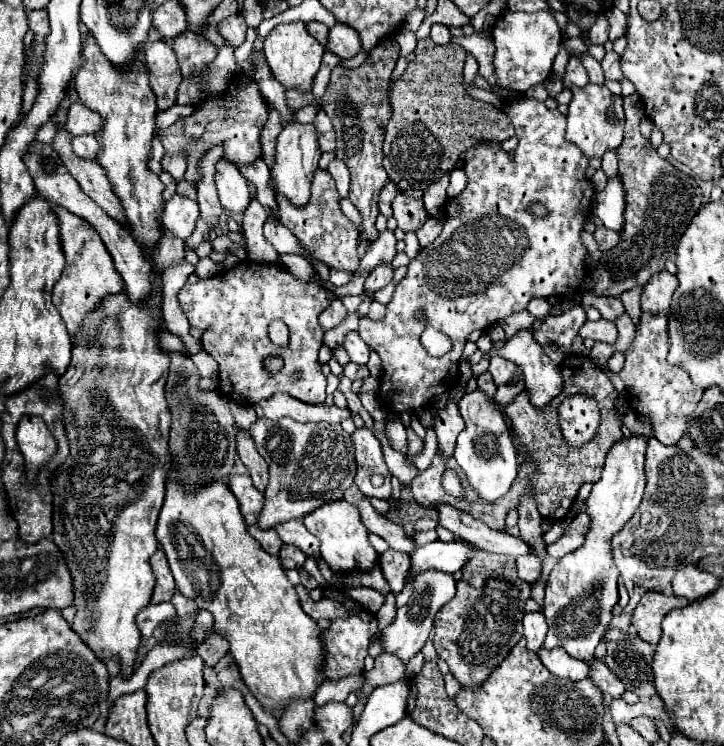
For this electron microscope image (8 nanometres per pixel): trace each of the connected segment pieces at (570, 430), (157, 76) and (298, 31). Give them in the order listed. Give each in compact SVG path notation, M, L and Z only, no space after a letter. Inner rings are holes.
M571 394L561 402L557 414L559 414L559 428L567 446L581 448L595 438L601 414L593 396Z
M145 42L145 60L151 72L151 88L157 96L157 110L167 110L175 104L177 88L183 82L177 56L165 42Z
M291 22L275 26L263 42L267 64L273 76L285 84L285 88L301 88L303 92L311 92L311 80L321 66L321 56L325 52L323 44L319 44L307 30L305 22Z

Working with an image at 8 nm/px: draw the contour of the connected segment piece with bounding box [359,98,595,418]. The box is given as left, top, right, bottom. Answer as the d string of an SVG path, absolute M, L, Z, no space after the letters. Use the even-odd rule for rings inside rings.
M523 98L523 100L517 100L515 104L509 104L505 108L507 116L511 119L515 130L517 130L517 138L519 138L519 144L515 148L515 156L511 158L509 152L505 152L497 142L491 142L491 144L485 144L485 146L471 146L467 152L465 152L465 172L467 172L467 178L469 178L469 184L467 188L451 198L447 204L445 204L445 226L443 226L443 232L439 234L439 238L429 244L427 248L421 248L419 256L409 264L409 270L407 270L407 276L397 284L395 288L395 294L391 298L391 302L387 304L387 314L383 320L379 322L373 322L369 318L361 318L361 324L359 324L359 336L371 346L377 350L377 354L381 356L381 362L383 362L383 374L381 374L381 388L379 388L379 394L383 398L383 402L387 402L387 410L391 414L411 414L411 416L417 416L419 418L419 410L427 404L427 402L435 402L437 396L441 396L445 392L443 386L457 386L457 374L459 374L459 358L461 358L461 352L463 352L463 346L469 338L469 334L473 330L485 330L489 328L497 316L511 316L515 312L521 312L527 308L529 300L533 298L549 298L549 296L557 296L557 298L567 298L567 296L575 296L581 292L581 284L585 282L587 278L587 268L585 268L585 256L587 256L587 248L583 246L581 242L581 230L583 230L583 222L589 218L589 210L593 206L593 196L595 196L595 190L591 186L591 182L587 180L585 176L585 168L589 166L589 158L579 150L577 144L571 144L567 142L565 138L565 116L559 112L559 110L549 110L545 108L543 102L537 102L533 98ZM529 202L541 202L545 204L545 208L549 210L549 214L545 218L537 218L537 216L531 216L527 212L527 206ZM417 308L425 308L427 312L427 322L429 326L437 328L439 332L447 334L453 342L453 348L451 352L435 358L431 354L427 354L427 350L421 346L419 342L419 336L423 332L423 322L417 322L415 320L415 312Z

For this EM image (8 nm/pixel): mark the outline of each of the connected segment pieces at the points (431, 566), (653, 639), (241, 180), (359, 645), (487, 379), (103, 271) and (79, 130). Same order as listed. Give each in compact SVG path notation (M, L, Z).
M431 542L423 548L417 548L411 554L411 572L405 578L403 590L397 594L397 606L405 606L413 594L415 576L427 570L439 570L455 574L469 560L471 548L467 542Z
M647 592L631 616L631 624L637 630L637 636L643 642L655 646L659 642L659 636L661 636L661 620L665 618L665 614L673 608L683 606L683 604L685 602L679 600L677 596Z
M225 160L217 162L215 184L219 190L219 202L225 210L229 210L233 214L247 210L247 206L251 202L251 192L249 192L245 176L233 164L229 164Z
M351 616L351 620L333 620L331 628L323 630L321 634L327 650L327 668L323 674L329 680L363 674L363 660L367 656L369 640L375 632L375 622L365 624L357 616Z
M485 372L477 378L477 385L478 388L485 392L490 398L493 398L497 391L497 387L489 372Z
M51 204L51 208L55 210L55 214L59 218L61 244L63 244L63 252L65 252L65 258L67 258L67 266L63 270L63 276L59 278L59 282L53 288L53 304L61 312L69 334L75 338L77 332L83 328L83 320L101 306L105 296L123 292L125 282L117 274L117 270L113 266L113 260L109 256L103 240L91 228L91 224L87 224L79 216L67 212L65 208L59 208L55 204Z
M75 102L75 104L69 106L65 130L73 138L77 138L77 136L95 136L99 128L101 128L101 116L99 116L99 112L87 108L81 102Z

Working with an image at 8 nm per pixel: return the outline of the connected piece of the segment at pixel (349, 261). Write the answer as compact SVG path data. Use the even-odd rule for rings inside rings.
M319 170L315 174L313 184L311 184L311 200L309 200L307 208L291 208L291 204L287 204L287 200L279 200L279 196L277 196L277 202L281 208L281 214L279 214L281 224L287 226L299 238L303 248L313 258L321 260L323 264L327 264L329 268L335 268L335 270L355 272L359 268L359 254L357 254L359 232L347 220L347 216L341 212L335 182L327 170Z

